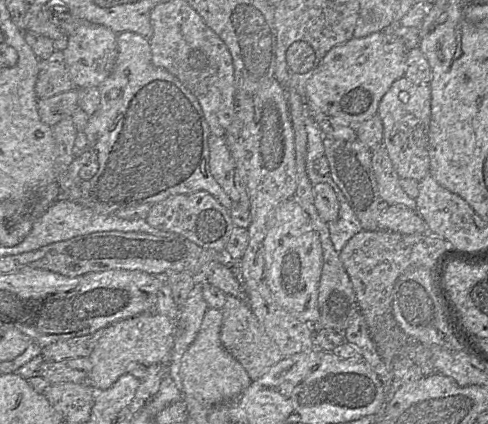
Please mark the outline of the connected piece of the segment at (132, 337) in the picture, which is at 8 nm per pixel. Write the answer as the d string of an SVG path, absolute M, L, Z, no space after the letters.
M154 311L123 319L108 326L103 329L102 337L89 355L92 369L88 375L88 382L92 387L105 390L127 373L131 363L136 362L145 366L166 364L177 333L177 322Z

